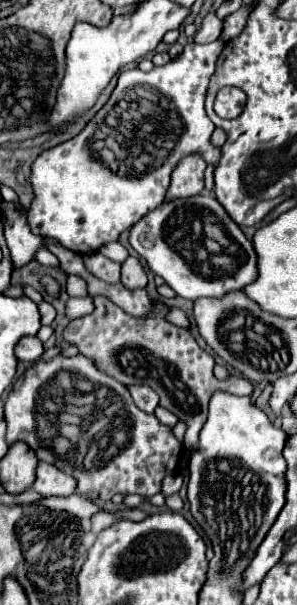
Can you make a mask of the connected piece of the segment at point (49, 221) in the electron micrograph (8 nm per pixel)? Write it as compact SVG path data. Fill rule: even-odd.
M213 41L207 45L189 43L185 45L183 53L177 59L171 59L163 67L153 67L149 73L143 73L137 67L123 71L119 75L119 81L111 99L87 123L83 131L71 141L65 141L49 151L43 151L35 159L31 167L31 185L35 191L35 199L27 213L31 231L35 235L49 235L61 241L61 245L65 245L71 251L83 251L83 253L95 251L109 241L117 241L117 237L123 231L127 231L129 225L133 225L133 221L139 221L145 213L149 213L149 209L155 209L157 205L161 205L161 201L165 201L171 171L175 169L179 159L193 153L193 147L203 147L205 161L217 163L217 159L221 157L221 151L209 143L209 137L213 133L213 123L205 113L205 93L223 45L225 45L223 41ZM109 217L123 217L123 223L109 223Z

